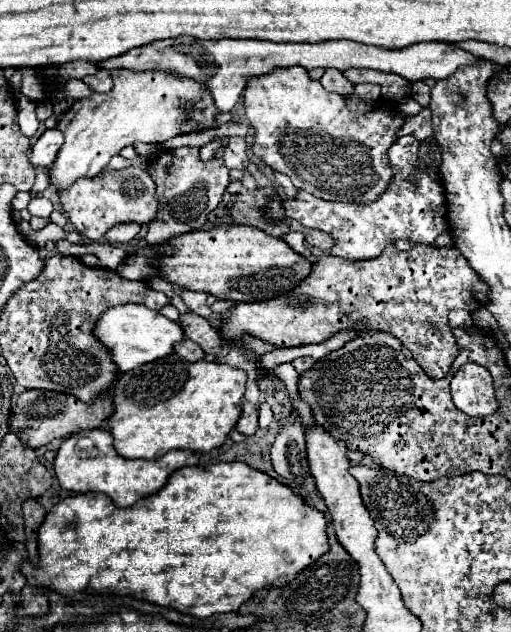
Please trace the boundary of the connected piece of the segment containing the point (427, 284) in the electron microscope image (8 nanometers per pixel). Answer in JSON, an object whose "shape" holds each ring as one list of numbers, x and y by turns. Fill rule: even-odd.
{"shape":[[393,244,383,250,379,258,363,260,363,262,349,262,337,256,323,256,319,258,311,274,289,294,265,300,265,302,239,302,231,308,231,312,221,320,219,334,223,342,237,342,245,334,255,336,267,344,277,348,289,346,303,346,303,344,319,344,327,340,331,334,343,328,353,328,363,324,367,332,391,332,397,336,419,362,419,366,431,378,445,378,453,360,457,358,457,344,451,328,447,328,447,314,453,308,463,310,479,310,487,304,487,284,473,272,467,264,459,248,433,248,425,244,413,246,409,252,397,250]]}

